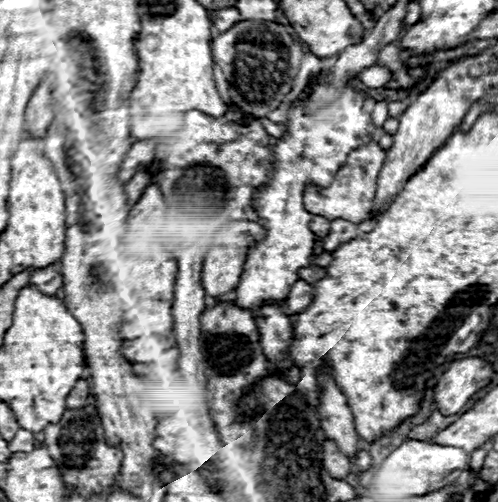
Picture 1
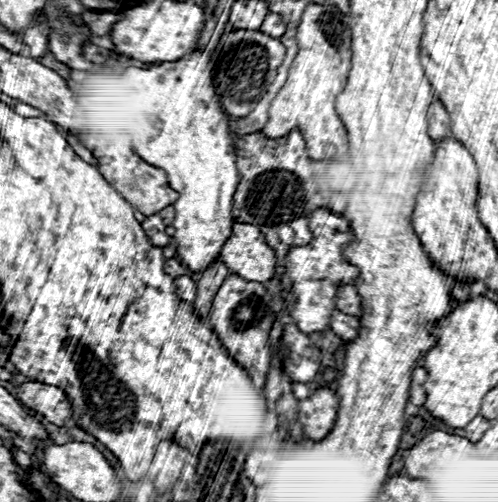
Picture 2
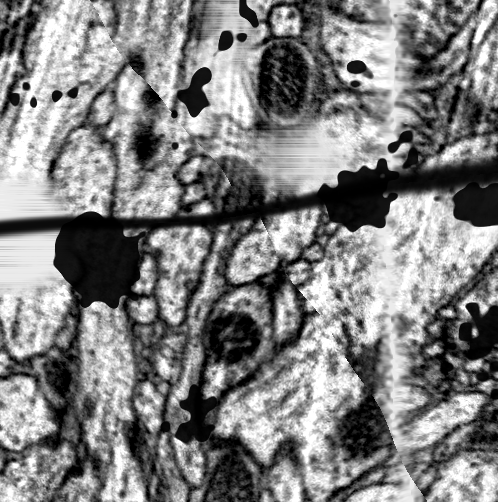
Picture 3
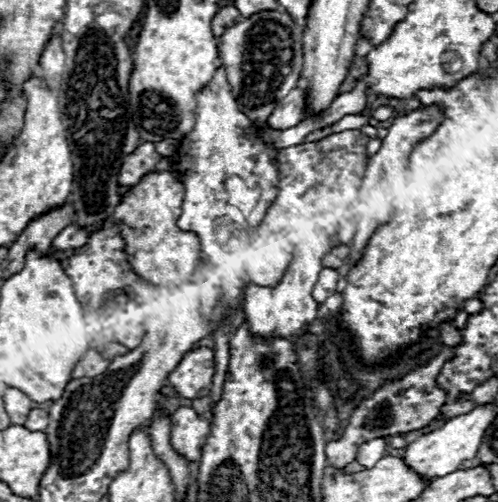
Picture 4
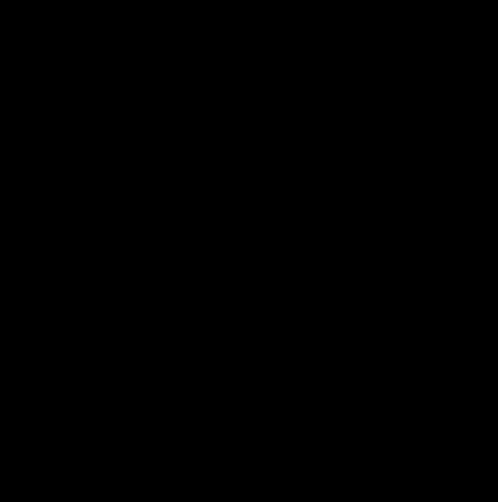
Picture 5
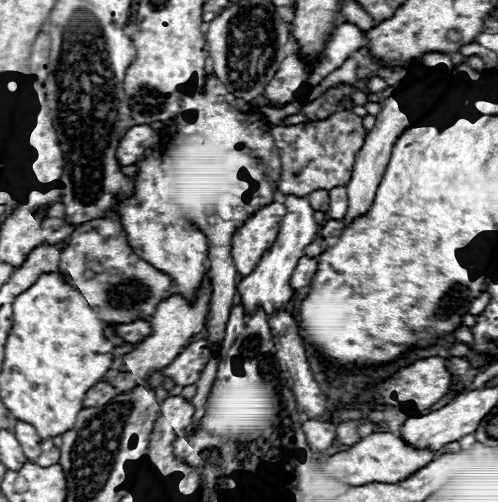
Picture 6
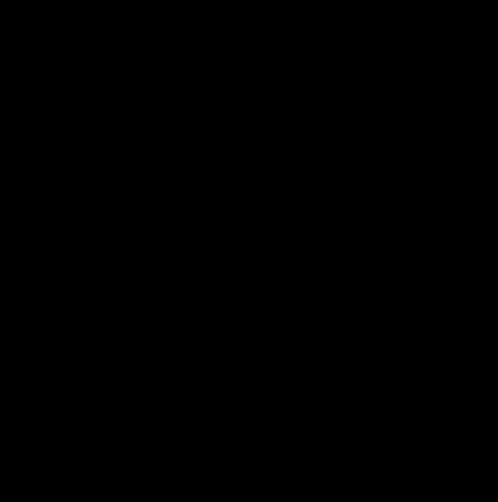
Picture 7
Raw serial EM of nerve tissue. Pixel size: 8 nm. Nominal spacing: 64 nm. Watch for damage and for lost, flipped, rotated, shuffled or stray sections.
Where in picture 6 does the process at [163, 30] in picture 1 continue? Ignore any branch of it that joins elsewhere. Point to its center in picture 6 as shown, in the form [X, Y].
[170, 47]

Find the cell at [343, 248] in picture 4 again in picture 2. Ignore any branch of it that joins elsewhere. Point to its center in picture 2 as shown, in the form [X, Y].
[171, 267]

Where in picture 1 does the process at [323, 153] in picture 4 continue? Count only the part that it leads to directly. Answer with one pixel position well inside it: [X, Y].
[349, 200]

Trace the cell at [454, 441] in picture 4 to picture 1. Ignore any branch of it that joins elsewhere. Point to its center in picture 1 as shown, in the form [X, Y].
[487, 418]

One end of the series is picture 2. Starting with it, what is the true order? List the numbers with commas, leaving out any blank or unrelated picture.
2, 3, 1, 6, 4

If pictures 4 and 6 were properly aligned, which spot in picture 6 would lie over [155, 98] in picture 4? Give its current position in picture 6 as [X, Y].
[147, 83]

